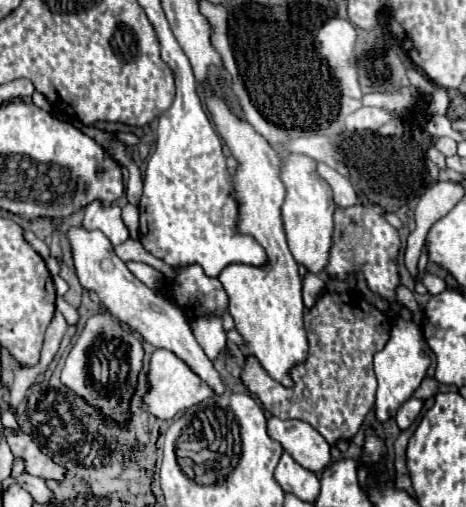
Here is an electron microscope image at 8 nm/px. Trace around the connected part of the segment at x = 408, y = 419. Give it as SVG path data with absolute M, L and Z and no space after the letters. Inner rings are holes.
M409 398L409 400L399 408L399 412L397 412L397 426L399 426L401 430L409 428L409 426L415 422L415 418L419 416L421 408L423 408L423 402L421 402L421 400Z

